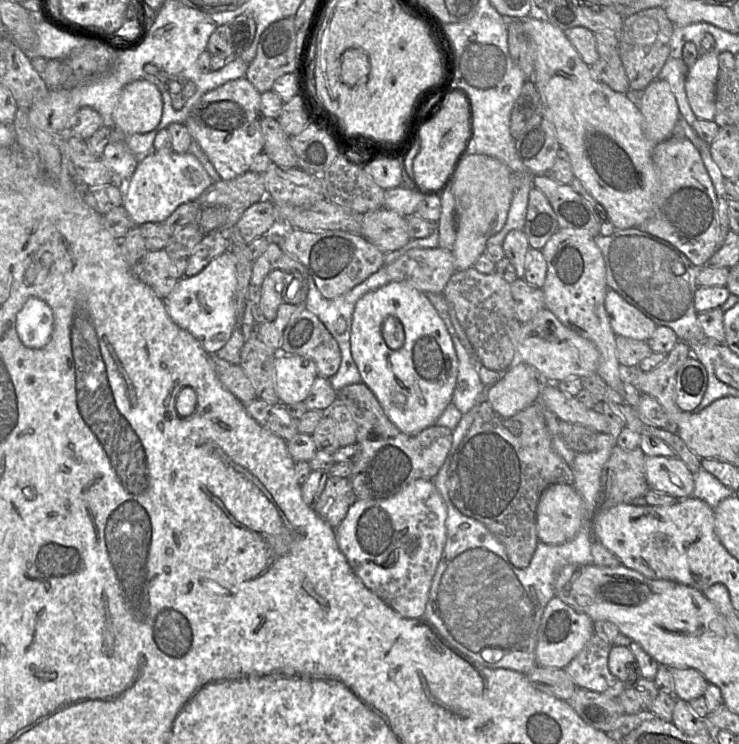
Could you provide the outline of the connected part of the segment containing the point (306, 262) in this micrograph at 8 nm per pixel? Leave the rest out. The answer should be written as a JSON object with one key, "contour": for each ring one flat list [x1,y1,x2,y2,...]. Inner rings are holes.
{"contour":[[289,229,278,237,285,253,301,263,323,297,333,299,348,292,385,265,385,253,360,233,341,230,304,231]]}

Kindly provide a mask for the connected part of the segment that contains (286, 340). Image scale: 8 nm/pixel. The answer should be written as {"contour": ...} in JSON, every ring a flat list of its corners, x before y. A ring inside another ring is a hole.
{"contour":[[307,308,294,313,287,323,283,331,280,354,300,355,311,359,317,367,318,376,328,380,336,374,341,364,341,351,337,341,320,319]]}

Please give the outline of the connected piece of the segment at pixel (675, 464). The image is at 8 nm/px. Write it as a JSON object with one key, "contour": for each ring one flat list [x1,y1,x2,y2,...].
{"contour":[[646,456,645,475,650,490,677,499,693,495,694,474,678,457]]}

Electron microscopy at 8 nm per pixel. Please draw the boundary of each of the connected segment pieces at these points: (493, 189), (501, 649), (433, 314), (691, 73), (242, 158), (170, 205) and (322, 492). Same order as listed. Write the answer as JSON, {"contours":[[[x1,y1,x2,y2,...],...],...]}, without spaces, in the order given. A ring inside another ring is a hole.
{"contours":[[[470,153,462,161,451,187,456,204,457,220,456,240,452,250,456,271,473,267,478,257,486,252,488,239,505,226,514,194,511,173,511,170,502,161,485,154]],[[476,406,463,414,453,429,452,448,433,479,447,508,447,538,429,591,424,619,443,642,477,664,511,669,526,675,538,666,535,654,538,628,547,603,555,597,558,572,570,564,592,564,589,522,598,510,601,471,612,449,617,446,616,433,600,433,596,450,576,453,571,465,573,486,584,501,587,523,565,543,551,545,539,542,529,565,519,568,511,562,505,547,489,529,461,513,449,497,448,476,453,453,471,426,475,413]],[[390,281,357,301,352,316,350,348,361,382,369,387,389,420,403,433,413,435,436,425,451,404,459,366,454,343,445,322,425,293,412,285]],[[713,50,699,56,687,73,685,90,691,109,698,119,712,121,715,116,718,53]],[[241,77,207,92,190,111,184,124,221,180,231,180,249,171,255,157,264,150,260,102,261,93]],[[152,152,138,158,137,167,123,187,123,206,134,225,163,223,180,205,196,201,213,184,199,160,190,153]],[[322,474,315,495,315,511,329,526,336,529,356,500,349,478]]]}

